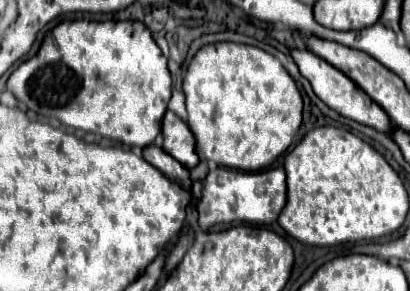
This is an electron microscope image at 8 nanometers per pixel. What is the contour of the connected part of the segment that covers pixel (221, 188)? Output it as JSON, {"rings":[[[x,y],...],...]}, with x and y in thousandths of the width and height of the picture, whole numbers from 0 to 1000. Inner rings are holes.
{"rings":[[[517,577],[498,619],[498,653],[483,687],[483,784],[507,797],[522,770],[600,763],[659,770],[678,749],[698,701],[698,598],[693,577],[659,577],[644,591],[585,591],[556,577]]]}

